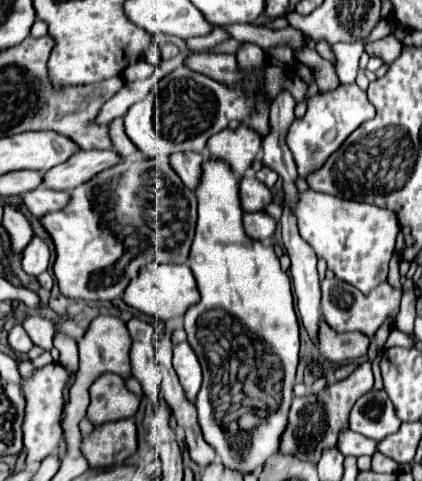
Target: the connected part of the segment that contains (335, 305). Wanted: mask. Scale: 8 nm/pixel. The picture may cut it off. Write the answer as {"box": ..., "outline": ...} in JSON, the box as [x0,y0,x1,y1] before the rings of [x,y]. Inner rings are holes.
{"box":[322,278,402,336],"outline":[[[340,278],[322,282],[322,310],[324,310],[322,314],[324,314],[324,320],[330,324],[330,328],[334,328],[336,332],[356,332],[358,330],[358,332],[364,332],[366,336],[374,336],[374,332],[388,318],[398,316],[400,298],[402,298],[402,290],[392,288],[388,282],[376,286],[368,296],[364,296],[360,290],[356,290],[352,284]]]}

